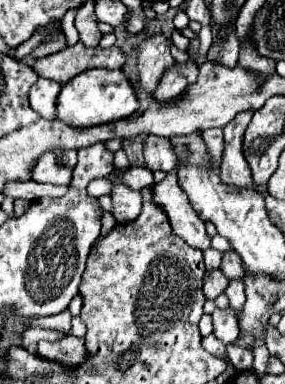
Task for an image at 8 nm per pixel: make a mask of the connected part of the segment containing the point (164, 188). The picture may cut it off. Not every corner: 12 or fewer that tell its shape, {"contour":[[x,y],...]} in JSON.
{"contour":[[174,171],[150,191],[172,231],[190,247],[211,247]]}

